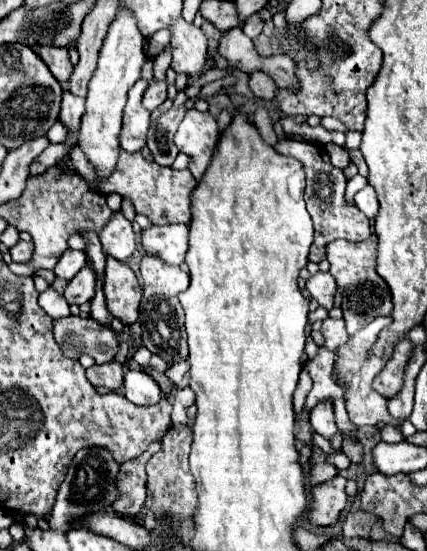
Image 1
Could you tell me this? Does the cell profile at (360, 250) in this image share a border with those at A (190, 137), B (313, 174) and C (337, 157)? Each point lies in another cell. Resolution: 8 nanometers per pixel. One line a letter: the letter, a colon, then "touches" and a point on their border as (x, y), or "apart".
A: apart
B: touches (345, 239)
C: apart

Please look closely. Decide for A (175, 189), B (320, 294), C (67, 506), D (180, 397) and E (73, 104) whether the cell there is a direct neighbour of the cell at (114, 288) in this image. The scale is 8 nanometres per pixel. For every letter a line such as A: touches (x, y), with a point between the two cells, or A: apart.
A: apart
B: apart
C: apart
D: apart
E: apart

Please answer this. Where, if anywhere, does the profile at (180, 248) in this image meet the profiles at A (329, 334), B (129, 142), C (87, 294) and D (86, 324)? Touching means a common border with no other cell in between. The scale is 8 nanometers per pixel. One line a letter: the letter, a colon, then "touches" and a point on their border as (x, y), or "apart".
A: apart
B: apart
C: apart
D: apart

